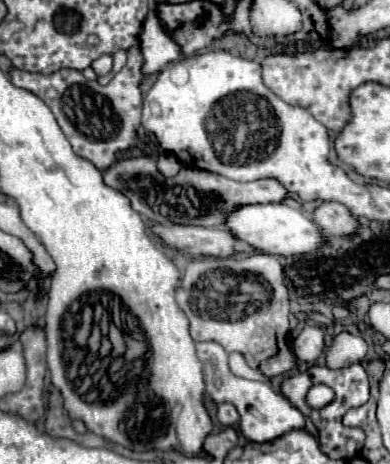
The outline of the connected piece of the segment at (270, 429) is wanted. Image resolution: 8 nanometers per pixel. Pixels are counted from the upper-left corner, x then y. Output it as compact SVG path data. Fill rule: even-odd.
M199 342L197 344L197 358L203 364L207 396L215 404L231 402L237 408L237 412L241 416L239 430L247 442L267 444L267 442L273 442L273 440L285 436L291 430L305 428L305 416L291 402L287 402L281 394L277 394L273 386L269 386L265 382L251 382L251 380L235 376L227 366L227 352L219 344Z

